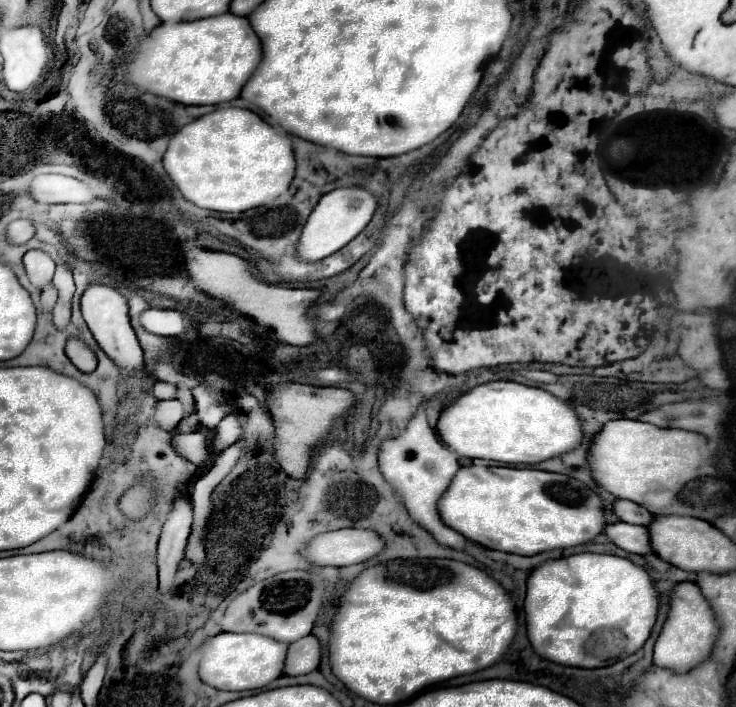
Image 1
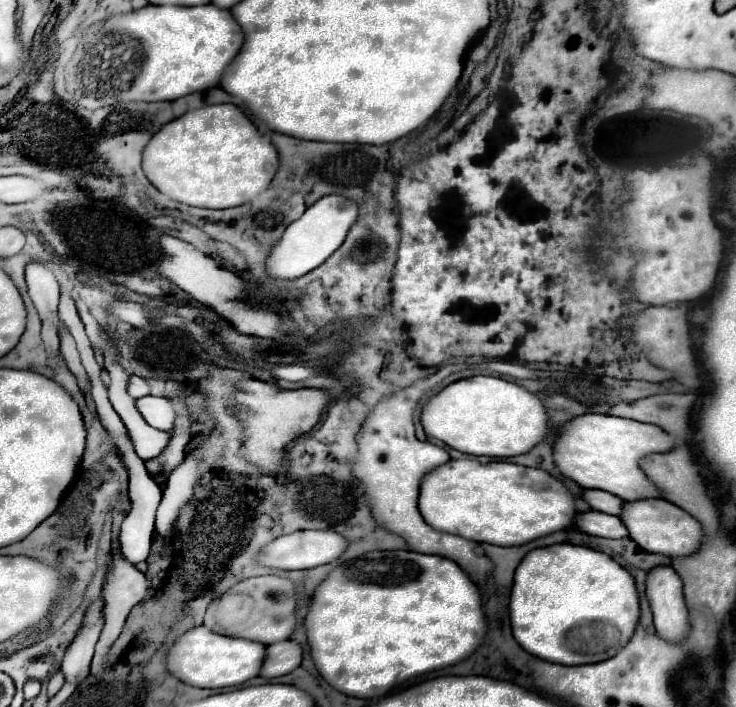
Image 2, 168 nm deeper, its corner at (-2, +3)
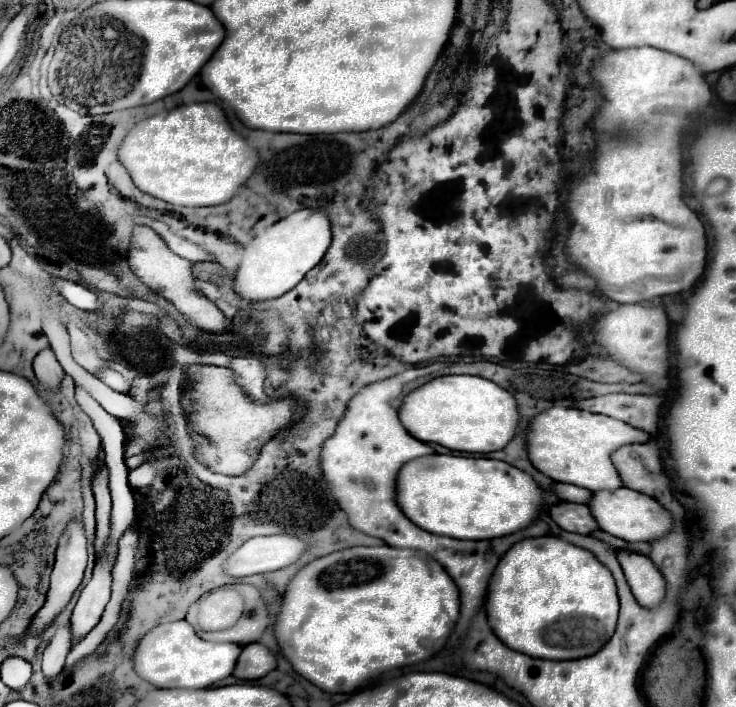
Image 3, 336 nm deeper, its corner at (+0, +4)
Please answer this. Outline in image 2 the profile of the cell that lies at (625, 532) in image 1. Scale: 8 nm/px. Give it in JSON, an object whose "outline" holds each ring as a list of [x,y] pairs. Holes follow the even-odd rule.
{"outline":[[[599,511],[577,513],[577,529],[587,533],[587,535],[609,537],[609,539],[621,539],[621,537],[629,535],[625,525],[621,525],[619,517],[605,515],[605,513],[599,513]]]}

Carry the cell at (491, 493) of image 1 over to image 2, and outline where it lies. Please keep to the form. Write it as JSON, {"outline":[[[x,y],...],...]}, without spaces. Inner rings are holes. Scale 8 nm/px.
{"outline":[[[451,459],[421,479],[421,517],[445,533],[501,547],[523,545],[573,525],[575,507],[569,489],[547,471],[507,461],[481,463]]]}

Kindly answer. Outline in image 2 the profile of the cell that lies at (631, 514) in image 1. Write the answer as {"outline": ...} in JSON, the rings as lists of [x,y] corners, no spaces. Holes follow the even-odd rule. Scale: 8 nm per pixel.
{"outline":[[[585,489],[583,491],[583,501],[591,505],[595,511],[603,511],[609,515],[619,515],[623,501],[607,491],[597,491],[597,489]]]}

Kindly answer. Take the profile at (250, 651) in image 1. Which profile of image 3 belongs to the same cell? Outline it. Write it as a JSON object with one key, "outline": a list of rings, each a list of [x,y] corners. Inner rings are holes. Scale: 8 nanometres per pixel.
{"outline":[[[179,620],[179,622],[161,624],[141,638],[141,642],[137,646],[137,652],[135,652],[135,672],[143,680],[151,682],[157,688],[209,688],[209,686],[225,680],[233,674],[241,652],[243,652],[243,648],[239,644],[207,642],[207,640],[199,638],[197,632],[193,630],[193,626],[187,620]]]}

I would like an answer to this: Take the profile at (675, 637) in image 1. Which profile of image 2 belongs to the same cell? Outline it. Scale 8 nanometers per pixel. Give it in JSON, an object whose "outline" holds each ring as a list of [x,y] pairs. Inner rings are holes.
{"outline":[[[653,567],[645,579],[645,595],[655,615],[657,635],[681,641],[689,631],[689,613],[683,599],[683,583],[671,567]]]}

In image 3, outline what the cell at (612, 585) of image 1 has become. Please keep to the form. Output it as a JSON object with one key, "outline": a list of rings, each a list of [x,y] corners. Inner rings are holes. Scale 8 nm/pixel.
{"outline":[[[541,536],[541,538],[527,538],[515,546],[511,546],[511,550],[499,560],[499,568],[495,568],[495,576],[491,580],[491,592],[487,594],[487,616],[489,616],[489,624],[493,628],[493,632],[511,648],[517,652],[523,652],[527,656],[533,658],[543,658],[543,660],[577,660],[577,658],[585,658],[585,656],[593,656],[597,654],[615,634],[617,628],[617,618],[619,618],[619,596],[617,596],[617,586],[613,580],[613,574],[607,566],[603,566],[589,550],[573,546],[557,536]]]}

